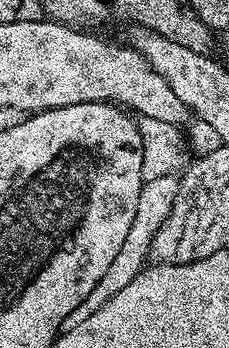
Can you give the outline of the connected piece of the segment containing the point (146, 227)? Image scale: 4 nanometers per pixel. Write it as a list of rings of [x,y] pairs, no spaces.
[[[174,174],[149,179],[142,183],[138,205],[135,208],[134,221],[131,222],[131,227],[127,232],[126,241],[123,242],[120,253],[115,256],[110,269],[103,274],[98,285],[79,302],[78,306],[75,306],[74,310],[71,310],[70,314],[67,314],[66,318],[63,318],[63,322],[60,323],[61,332],[72,330],[79,326],[84,319],[91,318],[92,314],[95,314],[103,306],[103,303],[107,302],[107,299],[113,298],[115,294],[123,290],[124,286],[127,286],[131,278],[141,272],[148,261],[151,242],[159,228],[164,224],[167,216],[169,216],[171,208],[173,208],[178,186],[179,178]]]

